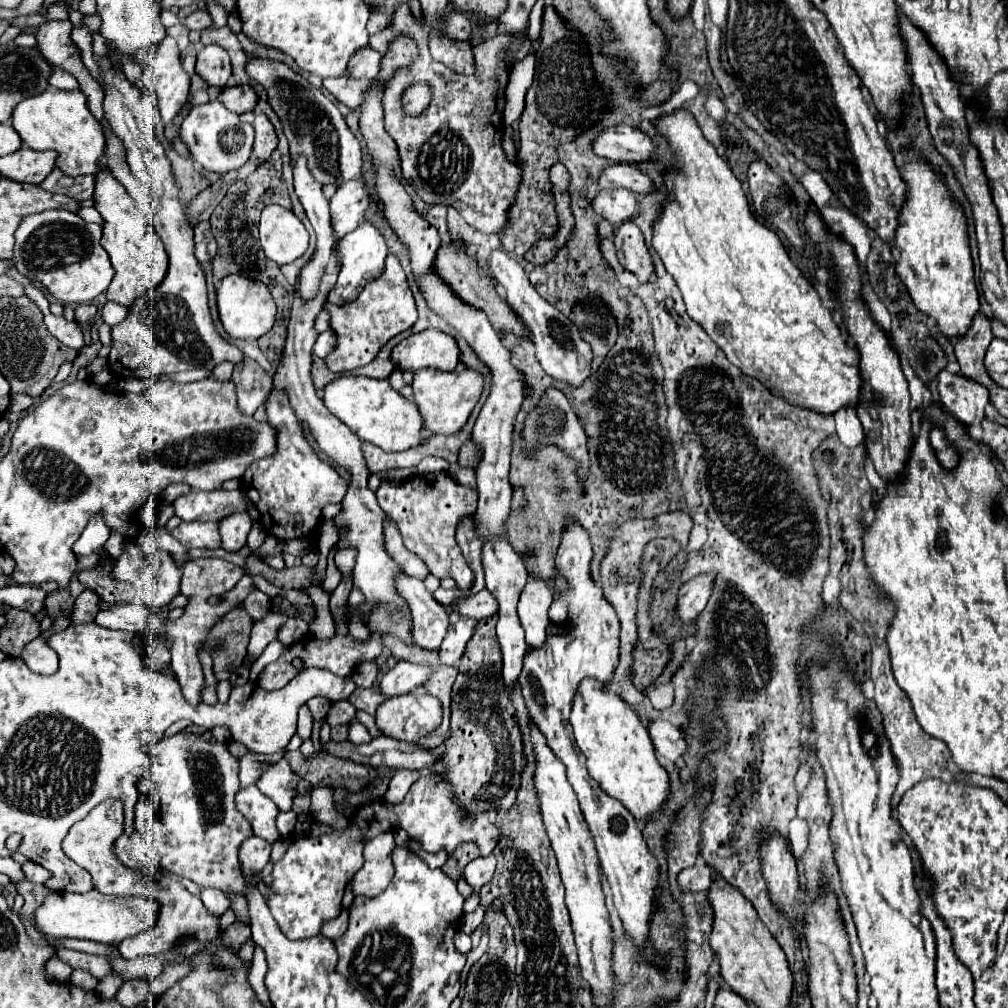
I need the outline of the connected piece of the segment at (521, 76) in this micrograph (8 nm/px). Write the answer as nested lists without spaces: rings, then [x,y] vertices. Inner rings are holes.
[[[534,46],[530,48],[530,52],[526,54],[524,60],[518,62],[518,66],[512,68],[510,74],[510,82],[508,82],[508,102],[506,102],[506,110],[504,110],[504,124],[512,124],[520,118],[522,110],[524,110],[524,96],[526,90],[532,84],[536,72],[536,50]]]

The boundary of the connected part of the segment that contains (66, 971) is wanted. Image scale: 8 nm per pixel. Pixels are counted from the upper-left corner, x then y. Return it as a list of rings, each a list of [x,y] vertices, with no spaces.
[[[54,956],[46,962],[46,974],[56,982],[66,982],[66,980],[70,980],[72,968]]]

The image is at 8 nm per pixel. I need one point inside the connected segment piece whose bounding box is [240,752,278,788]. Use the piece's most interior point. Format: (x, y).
(250, 764)

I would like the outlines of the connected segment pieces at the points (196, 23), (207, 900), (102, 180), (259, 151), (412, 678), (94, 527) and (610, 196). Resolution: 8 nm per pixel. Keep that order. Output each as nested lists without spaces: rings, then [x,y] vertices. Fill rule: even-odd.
[[[194,10],[192,14],[186,16],[186,28],[188,30],[204,30],[210,26],[210,14],[208,12],[200,12],[200,10]]]
[[[200,888],[200,898],[204,902],[204,906],[214,912],[216,916],[222,916],[224,910],[230,908],[230,902],[228,898],[222,894],[222,890],[214,890],[214,888]]]
[[[100,164],[100,170],[94,174],[94,178],[96,178],[94,208],[102,216],[102,248],[108,252],[114,268],[114,278],[110,282],[106,296],[108,300],[130,306],[134,298],[142,296],[150,288],[156,288],[162,282],[168,268],[168,254],[166,250],[146,246],[144,242],[144,236],[148,234],[146,220],[136,210],[134,200],[128,196],[126,188],[112,176],[110,168],[106,164]]]
[[[242,114],[242,122],[250,122],[256,130],[256,140],[254,140],[254,154],[260,160],[268,160],[270,154],[278,146],[278,136],[274,132],[274,126],[266,118],[266,114]]]
[[[398,662],[394,668],[390,668],[386,674],[380,676],[378,690],[384,698],[392,698],[418,688],[428,676],[430,676],[428,666]]]
[[[94,514],[94,518],[90,518],[86,530],[82,532],[82,536],[76,542],[76,554],[88,556],[88,554],[100,550],[106,544],[108,534],[110,534],[110,528],[104,524],[102,514]]]
[[[600,190],[592,202],[592,208],[598,216],[604,216],[616,226],[632,220],[638,212],[636,194],[632,190]]]

